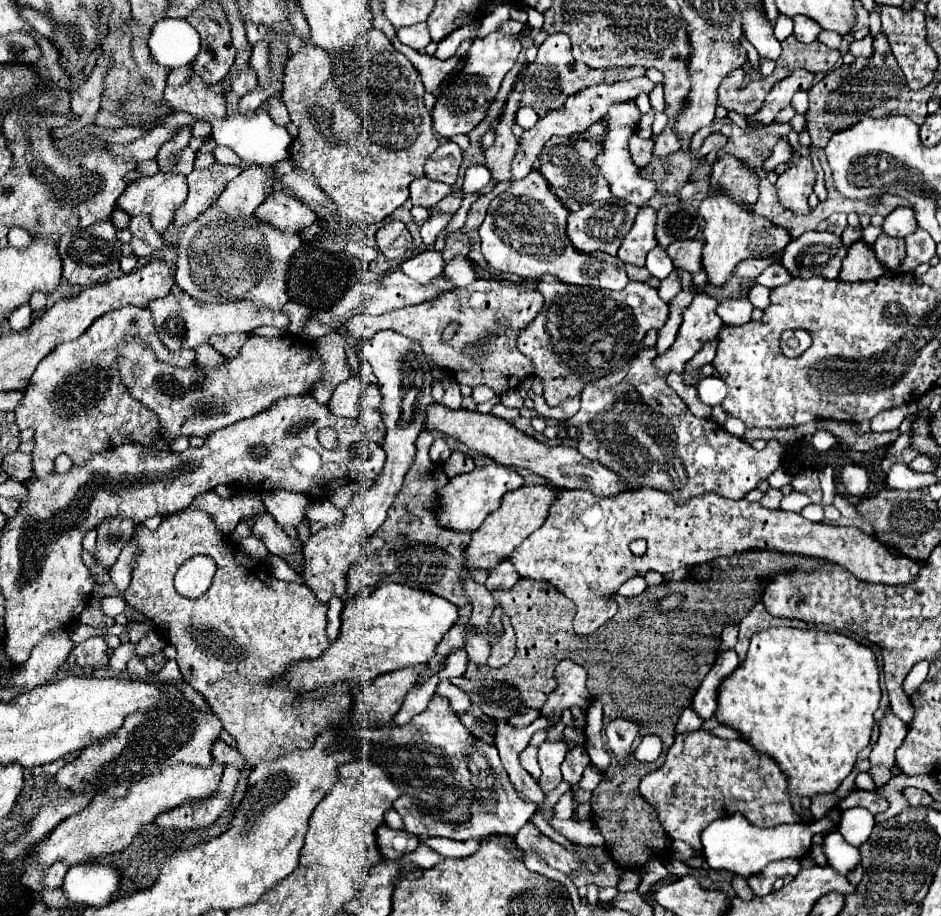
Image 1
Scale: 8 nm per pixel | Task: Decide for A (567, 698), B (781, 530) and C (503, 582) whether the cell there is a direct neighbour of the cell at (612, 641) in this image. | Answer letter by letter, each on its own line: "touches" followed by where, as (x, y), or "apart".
A: touches (555, 679)
B: touches (575, 605)
C: touches (509, 588)

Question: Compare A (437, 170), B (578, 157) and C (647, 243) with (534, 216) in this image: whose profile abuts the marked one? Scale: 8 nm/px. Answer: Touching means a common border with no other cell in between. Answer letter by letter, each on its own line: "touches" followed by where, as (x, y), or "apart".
A: apart
B: touches (553, 192)
C: touches (620, 259)

